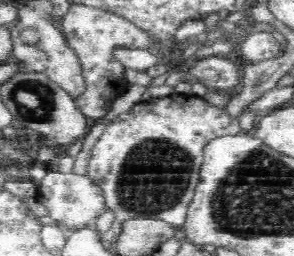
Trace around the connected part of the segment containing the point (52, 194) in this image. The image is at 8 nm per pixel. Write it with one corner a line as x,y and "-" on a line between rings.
52,165
38,184
37,197
48,209
50,219
62,225
65,230
94,223
96,217
106,208
103,188
91,176
78,175
74,172
63,174

